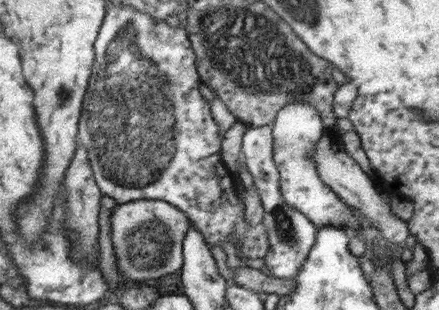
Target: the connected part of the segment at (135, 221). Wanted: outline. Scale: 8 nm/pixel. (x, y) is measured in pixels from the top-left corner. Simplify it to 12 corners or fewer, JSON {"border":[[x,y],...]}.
{"border":[[162,200],[110,215],[119,272],[132,281],[183,267],[185,212]]}

